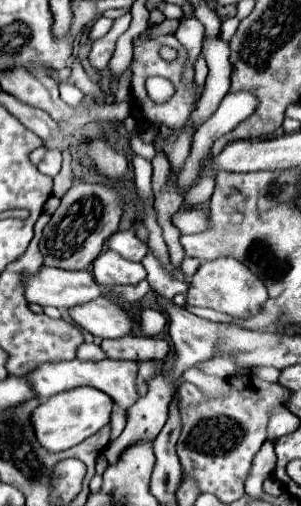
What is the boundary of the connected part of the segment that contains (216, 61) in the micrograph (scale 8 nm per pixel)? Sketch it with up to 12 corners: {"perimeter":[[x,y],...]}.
{"perimeter":[[204,37],[208,63],[204,93],[192,121],[202,125],[230,87],[230,49]]}

